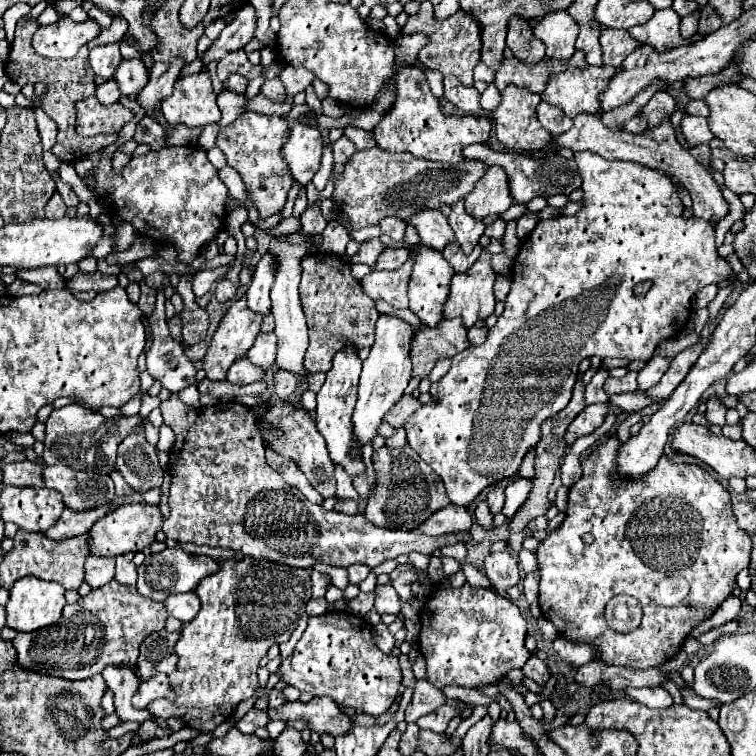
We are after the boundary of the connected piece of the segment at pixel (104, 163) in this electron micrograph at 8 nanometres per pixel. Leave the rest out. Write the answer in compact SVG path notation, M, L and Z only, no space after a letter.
M177 146L150 151L146 155L132 157L120 173L114 173L110 159L112 157L104 157L96 151L72 165L82 181L86 181L90 173L94 175L96 195L112 199L116 217L134 225L140 235L162 243L166 239L166 243L176 249L180 263L192 263L198 257L200 247L222 231L228 189L218 179L218 171L202 149Z

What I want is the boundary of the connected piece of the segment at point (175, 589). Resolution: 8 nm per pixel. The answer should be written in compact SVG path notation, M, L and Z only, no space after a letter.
M168 547L160 553L152 553L144 559L144 563L138 567L138 593L154 599L154 601L164 601L170 595L176 593L188 593L194 591L196 585L206 577L218 571L218 563L210 557L192 557L190 553L182 551L180 547Z

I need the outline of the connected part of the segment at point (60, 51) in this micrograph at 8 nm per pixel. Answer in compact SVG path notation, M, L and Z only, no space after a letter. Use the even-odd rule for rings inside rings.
M64 17L52 25L40 27L32 37L32 45L40 57L70 59L78 53L82 45L92 41L98 33L100 25L92 19L84 23L74 23L72 19Z

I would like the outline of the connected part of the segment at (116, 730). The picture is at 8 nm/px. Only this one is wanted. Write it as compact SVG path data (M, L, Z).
M121 723L107 730L107 733L109 737L118 738L124 735L124 731L138 731L138 729L140 729L140 723Z

